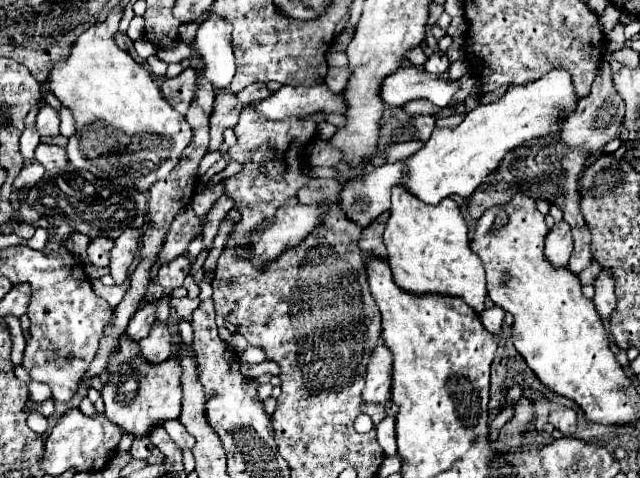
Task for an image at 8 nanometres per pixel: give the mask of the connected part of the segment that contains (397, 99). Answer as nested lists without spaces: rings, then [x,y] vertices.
[[[401,66],[381,82],[381,100],[389,106],[403,106],[411,100],[425,98],[437,108],[445,108],[457,94],[459,80],[451,82],[449,74],[429,74],[415,66]]]

